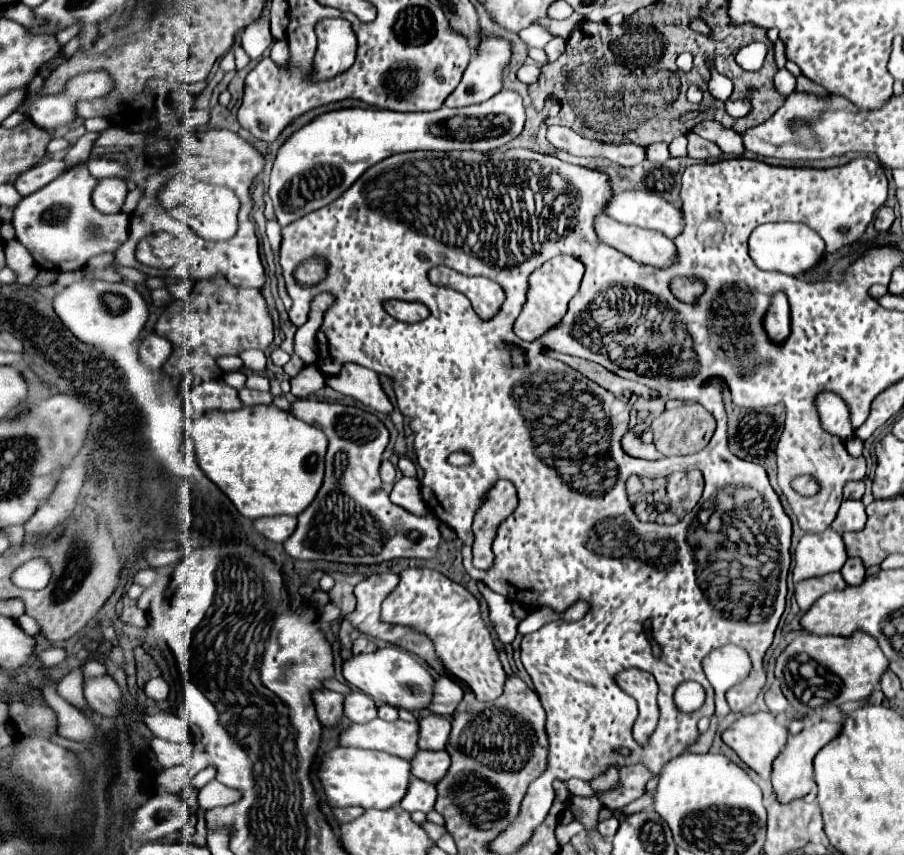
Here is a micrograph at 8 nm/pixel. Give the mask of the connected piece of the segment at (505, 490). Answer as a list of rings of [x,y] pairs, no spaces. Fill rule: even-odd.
[[[500,480],[486,494],[486,502],[480,506],[474,518],[474,566],[480,570],[492,568],[494,554],[490,550],[498,526],[508,518],[518,504],[516,488],[508,480]]]

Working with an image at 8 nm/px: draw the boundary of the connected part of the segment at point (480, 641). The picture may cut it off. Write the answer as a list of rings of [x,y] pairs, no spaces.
[[[408,568],[400,574],[396,590],[384,600],[382,620],[412,626],[428,634],[446,670],[466,682],[478,700],[496,700],[502,694],[506,672],[500,654],[480,616],[478,600],[464,586],[430,568]]]

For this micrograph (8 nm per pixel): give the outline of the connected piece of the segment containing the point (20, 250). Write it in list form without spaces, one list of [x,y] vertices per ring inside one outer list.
[[[18,240],[6,242],[6,266],[16,274],[16,282],[32,284],[36,278],[36,262]]]

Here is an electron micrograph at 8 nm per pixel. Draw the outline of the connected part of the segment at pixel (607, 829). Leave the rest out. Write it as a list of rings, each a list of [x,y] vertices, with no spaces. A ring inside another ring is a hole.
[[[612,816],[612,818],[608,818],[608,820],[602,820],[600,824],[598,824],[598,830],[600,830],[600,834],[604,836],[604,838],[612,838],[614,834],[616,834],[616,830],[618,830],[618,820]]]

